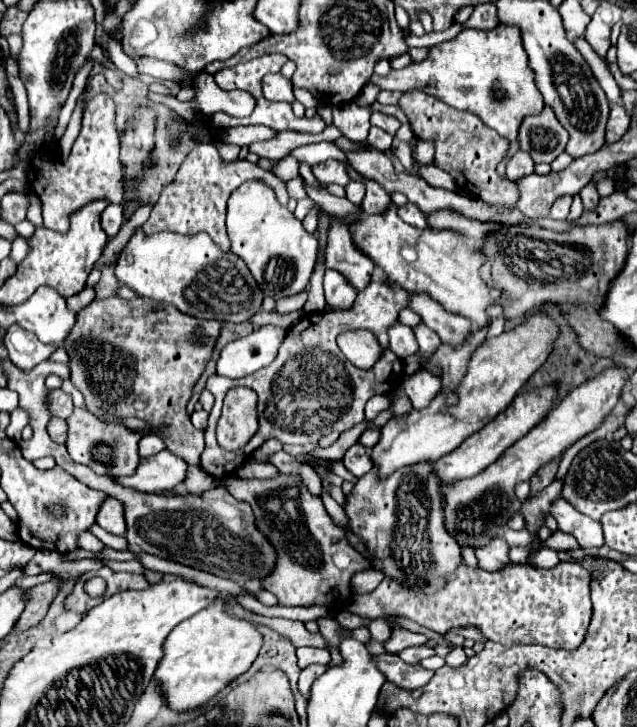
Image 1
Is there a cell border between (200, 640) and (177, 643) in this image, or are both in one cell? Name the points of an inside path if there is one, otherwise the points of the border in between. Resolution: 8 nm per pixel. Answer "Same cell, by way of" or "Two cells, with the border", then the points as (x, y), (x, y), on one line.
Same cell, by way of (188, 643)

